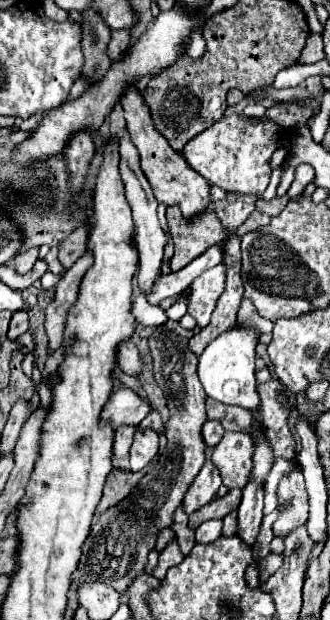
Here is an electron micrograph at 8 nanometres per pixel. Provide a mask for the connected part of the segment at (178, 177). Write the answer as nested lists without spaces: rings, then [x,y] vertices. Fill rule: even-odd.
[[[136,84],[126,88],[126,92],[122,96],[122,106],[124,106],[126,128],[130,132],[134,146],[138,148],[142,172],[146,174],[156,200],[166,204],[166,206],[178,206],[186,220],[194,220],[196,216],[200,216],[208,208],[212,208],[210,184],[204,178],[200,178],[200,174],[196,174],[192,168],[188,168],[184,158],[180,158],[180,154],[168,144],[168,140],[154,128],[148,106],[146,106],[140,90],[136,88]]]

